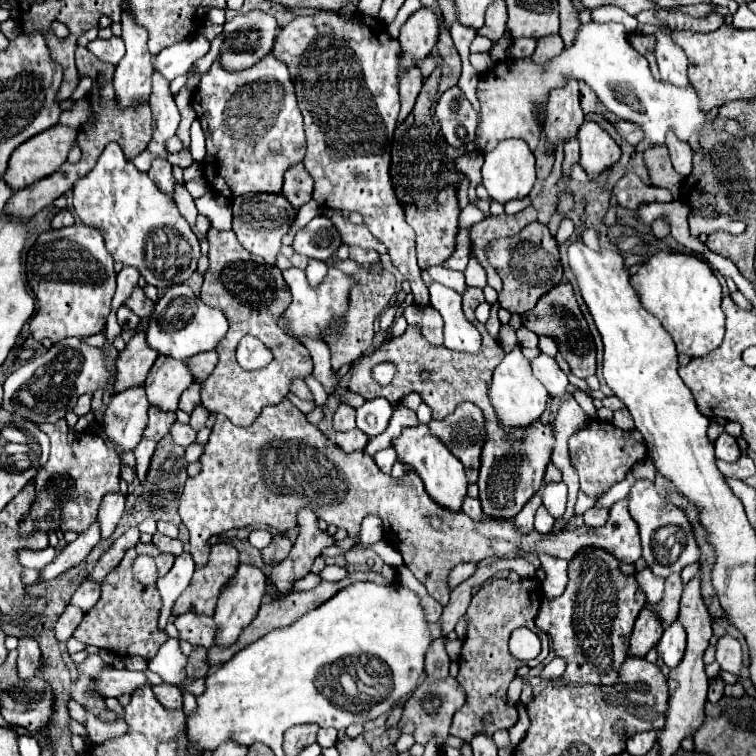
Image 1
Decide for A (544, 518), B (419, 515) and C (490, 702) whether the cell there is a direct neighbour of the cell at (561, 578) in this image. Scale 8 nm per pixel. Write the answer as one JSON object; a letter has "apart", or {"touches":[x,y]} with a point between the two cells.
{"A":"apart","B":{"touches":[554,557]},"C":{"touches":[542,591]}}

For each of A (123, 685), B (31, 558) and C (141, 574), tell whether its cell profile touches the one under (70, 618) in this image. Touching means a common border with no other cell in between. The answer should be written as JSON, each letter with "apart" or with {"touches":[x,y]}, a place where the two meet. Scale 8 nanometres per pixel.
{"A":"apart","B":"apart","C":"apart"}

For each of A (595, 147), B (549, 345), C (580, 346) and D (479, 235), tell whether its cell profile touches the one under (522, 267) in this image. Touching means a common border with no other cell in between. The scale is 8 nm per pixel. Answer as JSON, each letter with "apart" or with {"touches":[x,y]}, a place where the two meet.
{"A":"apart","B":"apart","C":{"touches":[541,296]},"D":{"touches":[496,240]}}

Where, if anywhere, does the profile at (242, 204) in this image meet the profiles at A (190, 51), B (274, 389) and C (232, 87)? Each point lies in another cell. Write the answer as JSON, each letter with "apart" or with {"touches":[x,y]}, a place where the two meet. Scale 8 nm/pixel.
{"A":"apart","B":{"touches":[249,250]},"C":{"touches":[255,192]}}

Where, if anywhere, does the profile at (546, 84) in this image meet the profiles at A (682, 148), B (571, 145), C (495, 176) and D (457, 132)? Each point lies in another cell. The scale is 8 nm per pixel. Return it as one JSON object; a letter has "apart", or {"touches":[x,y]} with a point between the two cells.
{"A":{"touches":[674,136]},"B":"apart","C":{"touches":[511,138]},"D":{"touches":[476,128]}}

